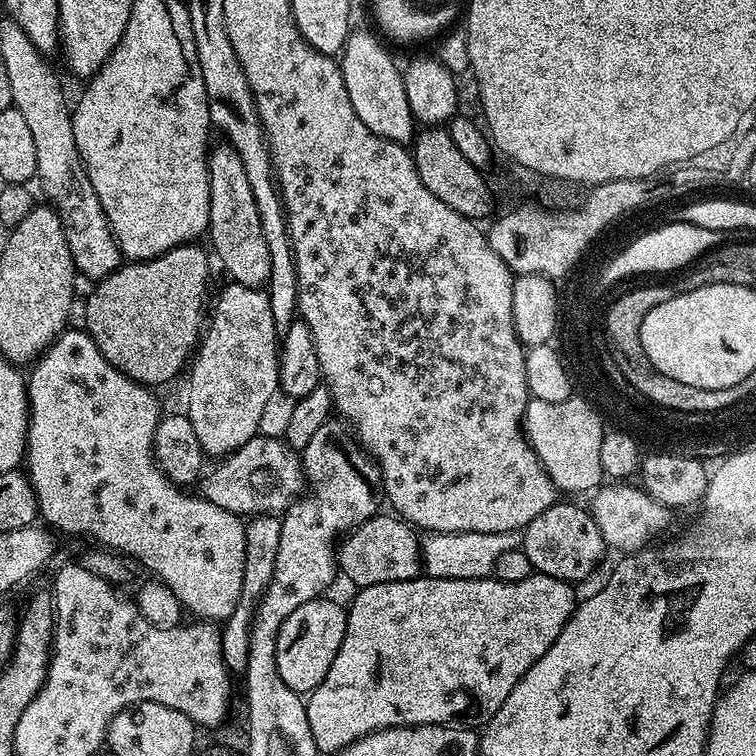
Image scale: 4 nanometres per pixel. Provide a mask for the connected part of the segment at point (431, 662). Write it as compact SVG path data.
M421 574L412 580L359 589L352 604L347 605L346 638L342 638L326 678L306 696L310 734L314 734L317 749L321 753L339 753L358 738L383 728L447 724L475 729L483 725L506 702L522 674L562 634L562 626L566 626L578 603L572 588L575 587L567 580L539 574L522 578L522 582Z

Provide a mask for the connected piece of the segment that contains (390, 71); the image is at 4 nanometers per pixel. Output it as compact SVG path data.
M352 30L348 33L348 41L344 43L344 51L338 60L346 82L346 94L350 94L350 106L354 106L354 114L362 118L366 130L378 134L383 140L408 146L418 131L418 125L412 117L410 102L406 102L404 73L401 65L392 61L389 45L375 31L372 32Z

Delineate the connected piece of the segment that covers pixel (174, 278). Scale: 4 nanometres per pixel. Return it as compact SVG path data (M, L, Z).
M199 243L183 244L152 260L121 263L108 276L94 283L92 293L85 299L86 320L84 328L88 337L102 352L102 358L110 362L122 374L139 384L157 386L172 380L185 369L193 355L206 320L204 295L208 292L208 256Z

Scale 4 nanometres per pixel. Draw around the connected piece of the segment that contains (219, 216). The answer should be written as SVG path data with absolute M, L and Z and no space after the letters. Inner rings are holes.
M220 142L220 145L218 145L217 148L215 145L215 147L211 149L210 155L208 157L208 181L210 182L210 218L208 219L208 230L206 236L207 239L212 239L213 249L211 248L211 251L214 253L214 256L214 251L216 251L216 256L218 259L220 259L221 266L224 267L226 271L228 271L227 279L231 281L231 283L241 284L242 286L246 286L247 288L264 288L265 285L267 285L268 279L270 278L270 250L266 246L266 237L264 237L264 235L262 234L262 222L258 218L258 206L254 206L254 194L252 193L252 191L250 191L250 181L246 178L246 169L242 166L242 158L238 158L238 154L236 153L235 149L233 149L227 142Z

